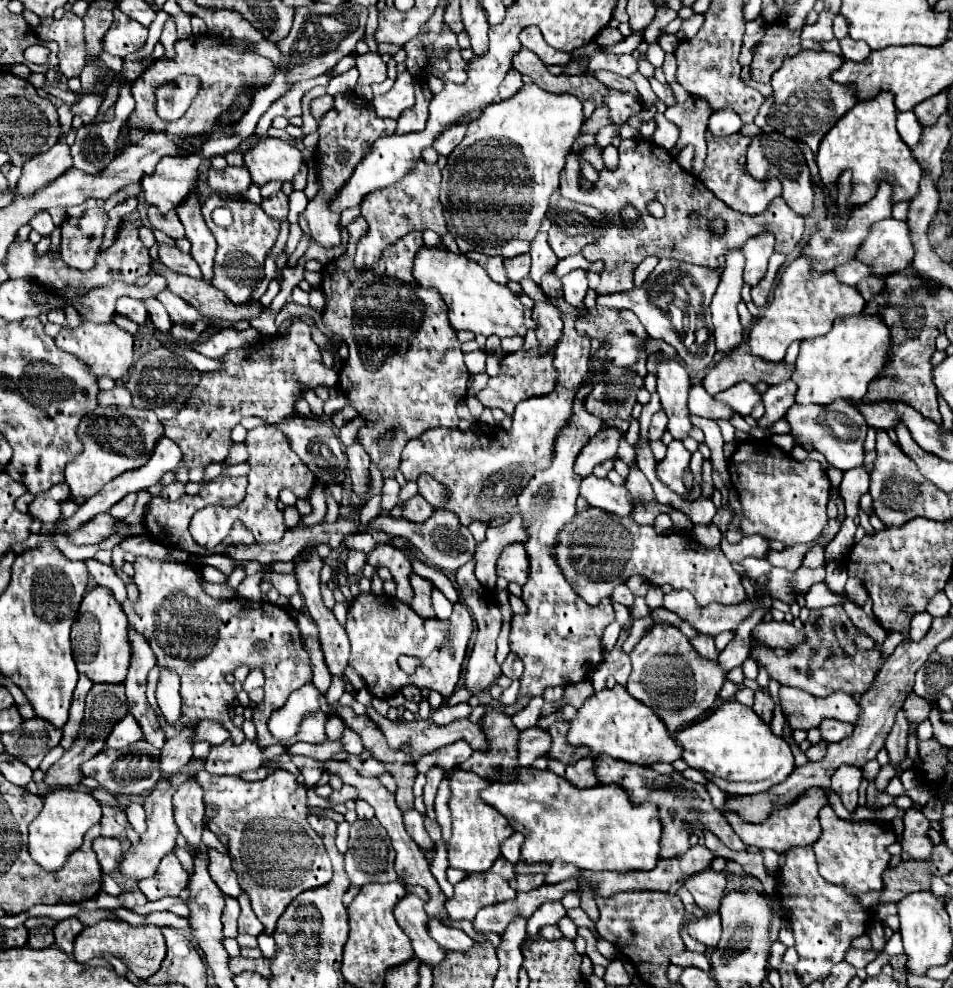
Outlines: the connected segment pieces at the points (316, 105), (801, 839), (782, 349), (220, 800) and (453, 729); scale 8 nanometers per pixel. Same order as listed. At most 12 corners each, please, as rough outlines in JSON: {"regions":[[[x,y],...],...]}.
{"regions":[[[323,94],[311,102],[311,112],[319,120],[331,106],[333,96]],[[807,788],[795,802],[749,824],[723,810],[733,832],[759,850],[787,852],[819,838],[827,796]],[[803,254],[785,268],[749,332],[751,354],[781,362],[865,300]],[[195,780],[205,824],[253,912],[275,932],[297,894],[333,868],[307,822],[307,788],[261,782]],[[377,714],[389,748],[411,742],[411,758],[457,740],[473,750],[487,748],[483,730],[469,720],[439,726],[433,720],[407,722]]]}

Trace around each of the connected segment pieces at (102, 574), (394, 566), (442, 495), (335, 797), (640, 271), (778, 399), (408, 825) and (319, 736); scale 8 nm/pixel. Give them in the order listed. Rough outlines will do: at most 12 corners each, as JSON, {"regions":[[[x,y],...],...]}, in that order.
{"regions":[[[85,560],[89,574],[99,586],[115,594],[117,602],[127,600],[125,582],[111,566]],[[379,544],[367,554],[371,566],[391,570],[397,598],[411,602],[407,556]],[[433,476],[417,478],[419,494],[431,506],[447,504],[447,490]],[[343,786],[331,794],[333,804],[355,800],[357,792],[351,786]],[[647,257],[635,270],[635,286],[640,286],[653,272],[659,259]],[[795,382],[769,386],[763,394],[765,416],[759,428],[771,428],[795,404]],[[411,808],[403,812],[405,830],[421,848],[433,842],[425,830],[425,816]],[[321,710],[305,716],[293,740],[311,744],[327,742],[327,714]]]}

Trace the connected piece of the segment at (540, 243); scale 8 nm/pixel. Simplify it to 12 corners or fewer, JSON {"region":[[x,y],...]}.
{"region":[[539,232],[529,250],[531,278],[541,276],[555,268],[559,258]]}

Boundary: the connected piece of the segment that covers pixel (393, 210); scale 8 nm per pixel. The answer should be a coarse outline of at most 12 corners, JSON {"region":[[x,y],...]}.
{"region":[[419,164],[367,194],[354,264],[371,268],[411,230],[445,234],[441,170]]}

